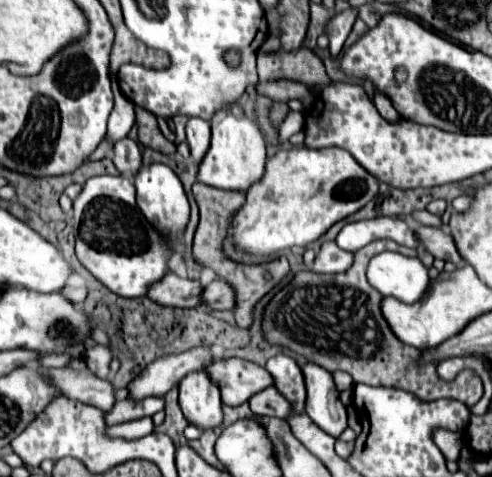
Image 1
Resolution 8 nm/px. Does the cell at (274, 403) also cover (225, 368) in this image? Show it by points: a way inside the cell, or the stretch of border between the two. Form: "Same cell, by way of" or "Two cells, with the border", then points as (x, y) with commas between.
Two cells, with the border (249, 404), (251, 398), (253, 396), (256, 396), (256, 393), (264, 392), (264, 389), (269, 389), (274, 386)

